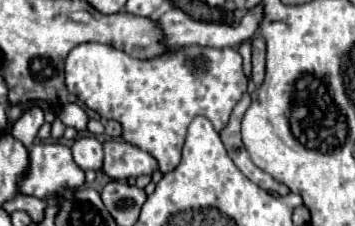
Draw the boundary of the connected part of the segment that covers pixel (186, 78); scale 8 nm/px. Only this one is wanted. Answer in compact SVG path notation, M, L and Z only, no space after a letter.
M83 43L71 49L71 53L67 55L65 85L69 93L81 99L89 109L97 111L105 119L119 121L123 127L123 141L151 153L159 163L159 171L169 173L181 161L181 147L193 117L203 115L213 123L217 131L223 131L227 127L233 107L247 91L247 77L243 73L241 55L235 47L211 49L201 45L189 45L185 49L169 49L155 59L135 59L113 47Z

